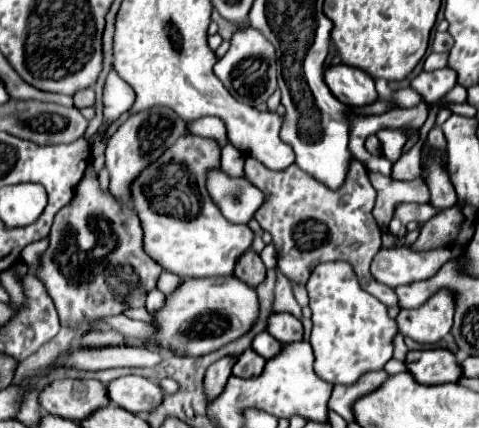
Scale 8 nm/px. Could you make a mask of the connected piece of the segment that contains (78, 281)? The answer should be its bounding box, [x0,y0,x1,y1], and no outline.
[21,169,163,335]

